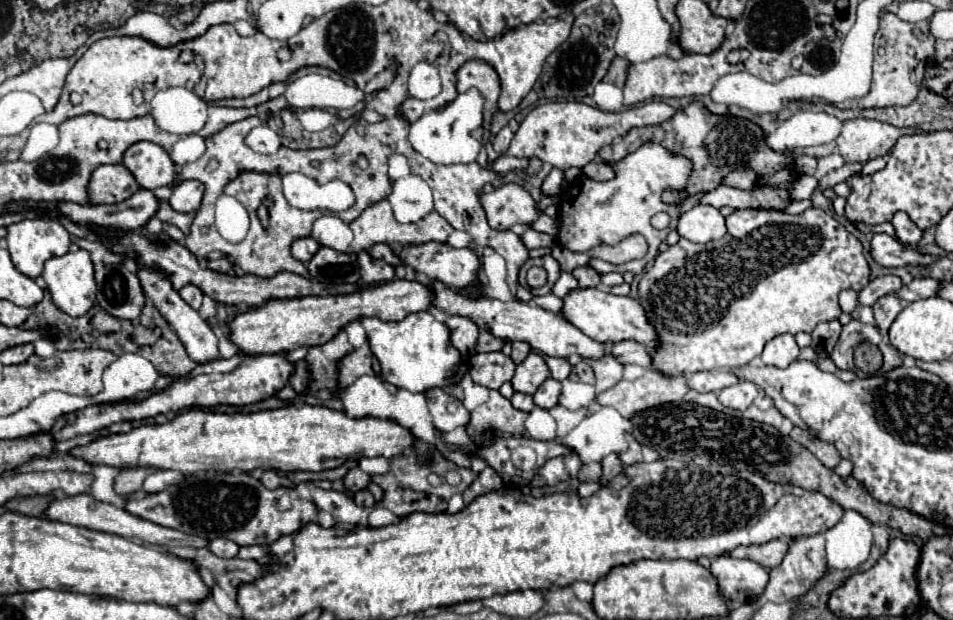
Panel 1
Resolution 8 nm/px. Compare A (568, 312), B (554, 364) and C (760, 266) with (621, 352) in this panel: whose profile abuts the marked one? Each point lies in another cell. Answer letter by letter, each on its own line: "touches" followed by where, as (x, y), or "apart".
A: touches (632, 340)
B: apart
C: touches (650, 357)

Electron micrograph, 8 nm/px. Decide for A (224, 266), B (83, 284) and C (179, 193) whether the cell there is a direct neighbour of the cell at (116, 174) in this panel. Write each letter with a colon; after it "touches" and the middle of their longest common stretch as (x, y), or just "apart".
A: apart
B: apart
C: apart

